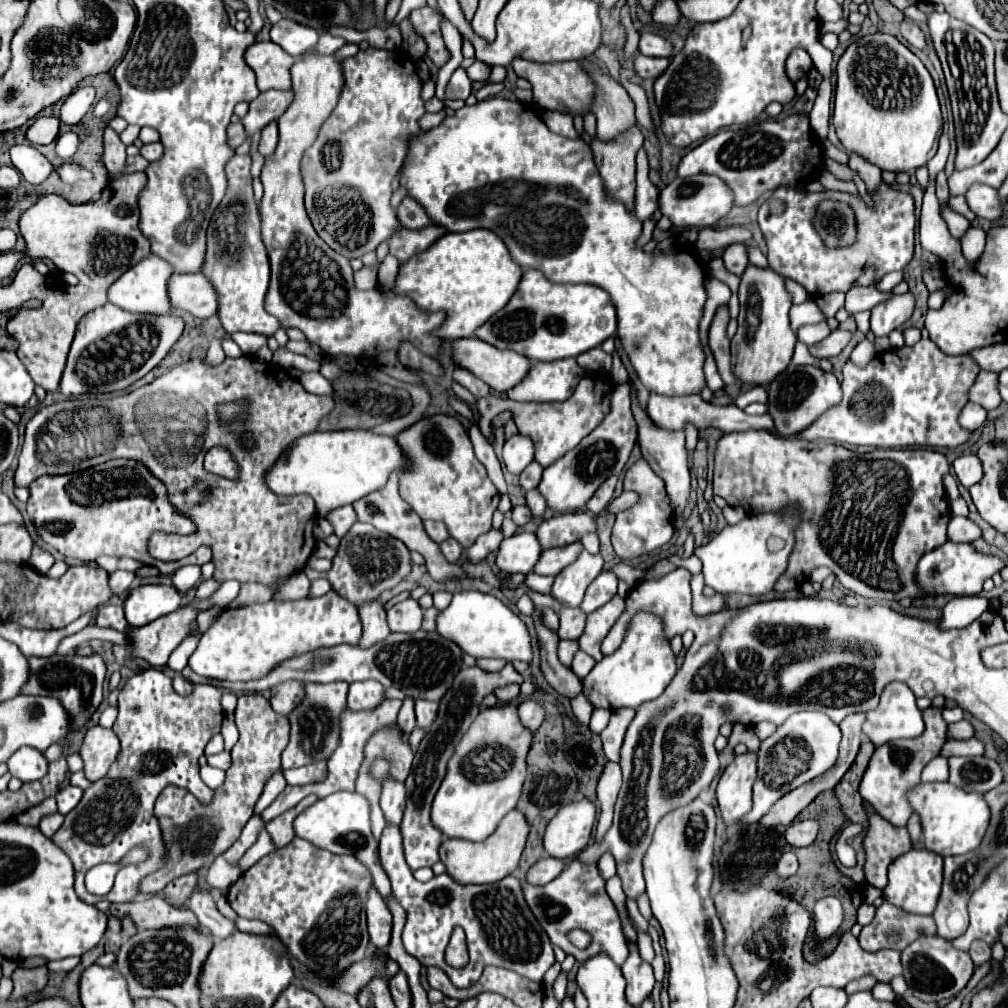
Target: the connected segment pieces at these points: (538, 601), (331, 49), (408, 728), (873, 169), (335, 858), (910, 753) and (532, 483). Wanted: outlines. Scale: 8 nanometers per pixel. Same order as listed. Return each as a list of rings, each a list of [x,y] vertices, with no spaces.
[[[527,591],[527,595],[531,597],[531,601],[537,605],[537,607],[551,607],[551,609],[555,609],[555,611],[559,611],[561,609],[561,605],[557,603],[557,601],[553,601],[553,597],[551,595],[543,595],[543,593],[537,593],[537,591]]]
[[[323,33],[319,37],[319,45],[317,45],[317,51],[321,53],[335,53],[337,49],[341,49],[347,41],[343,37],[335,37],[335,35],[329,35],[329,33]]]
[[[407,697],[407,699],[403,701],[403,707],[401,707],[399,717],[397,717],[397,723],[399,723],[399,727],[401,727],[405,733],[411,733],[413,727],[417,725],[417,723],[415,723],[415,711],[413,711],[413,699],[411,699],[411,697]]]
[[[851,153],[849,155],[849,167],[861,175],[861,179],[867,183],[869,191],[873,191],[873,187],[877,187],[881,183],[881,169],[877,165],[869,163],[865,157]]]
[[[295,837],[289,845],[277,849],[275,853],[263,857],[261,863],[255,863],[251,869],[247,869],[239,877],[239,881],[231,885],[229,903],[239,917],[259,919],[273,927],[283,943],[289,947],[291,955],[309,971],[313,971],[323,985],[331,985],[329,979],[341,975],[341,971],[357,963],[357,959],[365,959],[369,951],[365,895],[371,885],[373,881],[367,867],[351,855],[335,855],[315,847],[305,839]]]
[[[929,707],[923,711],[925,731],[917,739],[895,739],[877,747],[859,785],[861,797],[871,803],[883,819],[897,827],[905,827],[913,813],[913,807],[909,807],[909,791],[921,783],[923,767],[941,753],[941,747],[947,741],[947,723],[941,711],[943,709],[939,707]]]
[[[529,463],[529,467],[525,467],[525,471],[521,473],[521,477],[519,477],[519,485],[525,489],[525,491],[531,491],[531,489],[535,489],[537,485],[539,485],[539,481],[541,481],[541,473],[543,473],[543,469],[539,467],[539,463]]]

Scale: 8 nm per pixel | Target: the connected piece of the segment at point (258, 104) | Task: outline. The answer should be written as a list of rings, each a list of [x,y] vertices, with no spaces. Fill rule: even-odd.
[[[269,89],[269,91],[259,93],[257,99],[253,99],[253,101],[249,103],[249,113],[247,113],[247,117],[243,119],[243,125],[245,125],[247,133],[249,133],[249,139],[247,139],[243,145],[239,145],[239,147],[235,149],[235,153],[239,153],[239,155],[249,153],[251,135],[253,135],[257,129],[261,129],[261,127],[269,125],[271,121],[275,121],[281,113],[285,113],[285,109],[291,105],[291,101],[293,101],[293,89],[289,89],[289,91]]]

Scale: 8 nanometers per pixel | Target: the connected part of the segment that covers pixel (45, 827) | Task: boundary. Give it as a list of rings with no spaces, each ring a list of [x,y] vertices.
[[[61,813],[45,815],[45,817],[41,819],[41,823],[39,823],[39,829],[41,829],[43,835],[49,835],[49,837],[51,837],[51,835],[61,827],[61,823],[63,823],[63,815],[61,815]]]

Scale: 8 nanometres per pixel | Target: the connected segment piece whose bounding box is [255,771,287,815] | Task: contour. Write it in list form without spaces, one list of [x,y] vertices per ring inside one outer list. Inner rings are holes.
[[[277,771],[275,775],[273,775],[273,779],[269,779],[267,781],[267,785],[265,785],[265,789],[263,789],[263,795],[261,795],[261,799],[257,801],[257,805],[255,805],[255,815],[261,815],[261,811],[265,809],[265,807],[269,807],[275,799],[277,799],[277,795],[285,789],[285,777],[283,777],[283,773],[281,771]]]

